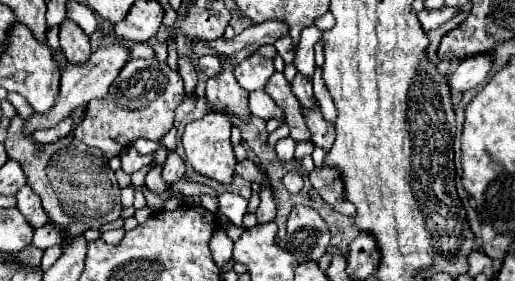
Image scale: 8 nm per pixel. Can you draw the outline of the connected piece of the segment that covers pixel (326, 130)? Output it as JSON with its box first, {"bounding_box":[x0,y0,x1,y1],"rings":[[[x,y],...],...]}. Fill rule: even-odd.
{"bounding_box":[301,104,335,150],"rings":[[[315,104],[313,108],[305,108],[301,106],[305,124],[313,136],[313,142],[325,150],[331,148],[331,142],[335,142],[335,126],[331,122],[327,122],[323,118],[323,112],[319,108],[319,104]]]}

